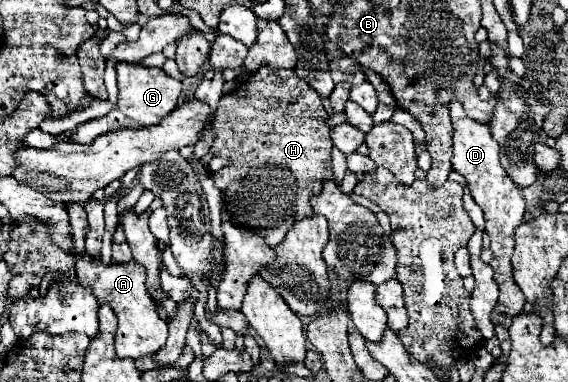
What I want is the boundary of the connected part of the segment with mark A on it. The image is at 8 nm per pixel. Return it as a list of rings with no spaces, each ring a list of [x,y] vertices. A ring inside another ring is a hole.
[[[87,251],[81,253],[81,260],[76,261],[76,278],[83,281],[83,285],[91,287],[99,303],[111,305],[119,319],[119,327],[115,333],[115,351],[119,357],[143,357],[157,353],[167,341],[167,323],[159,319],[155,311],[155,303],[145,287],[145,269],[131,261],[131,263],[101,263],[93,259]]]

